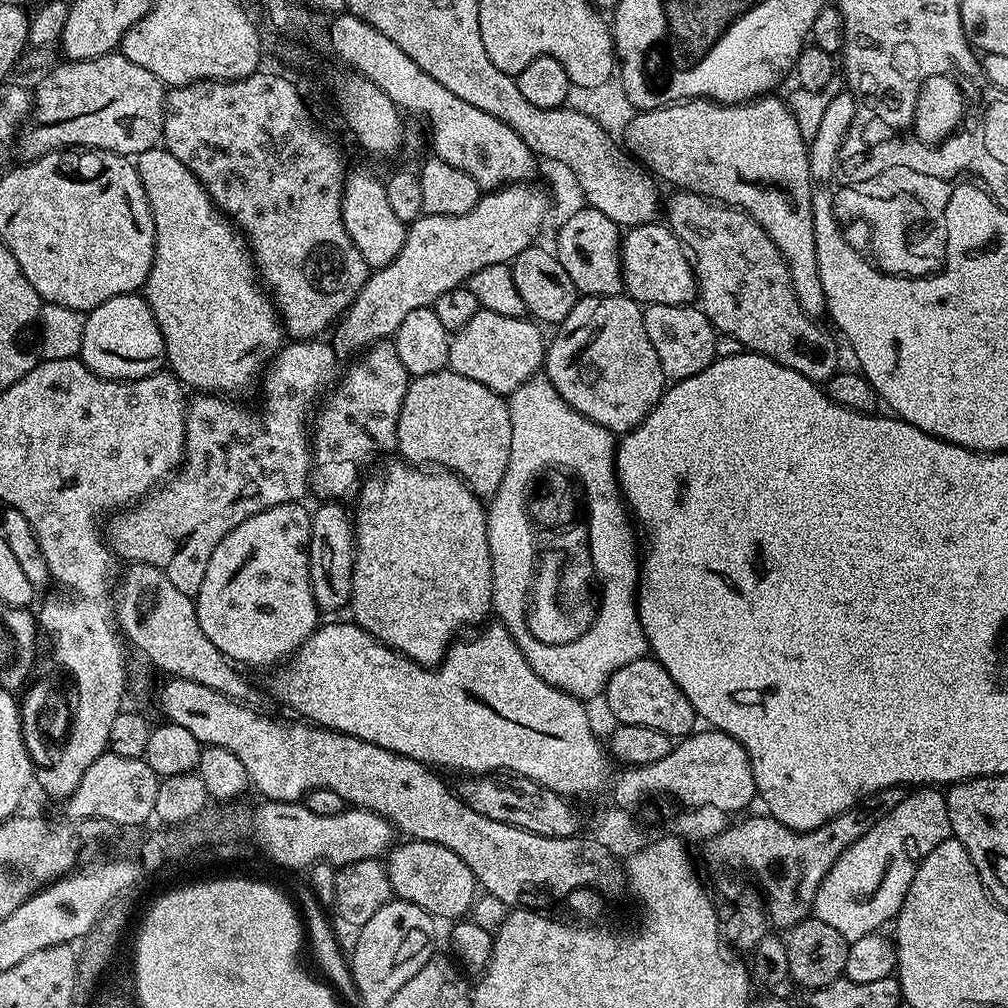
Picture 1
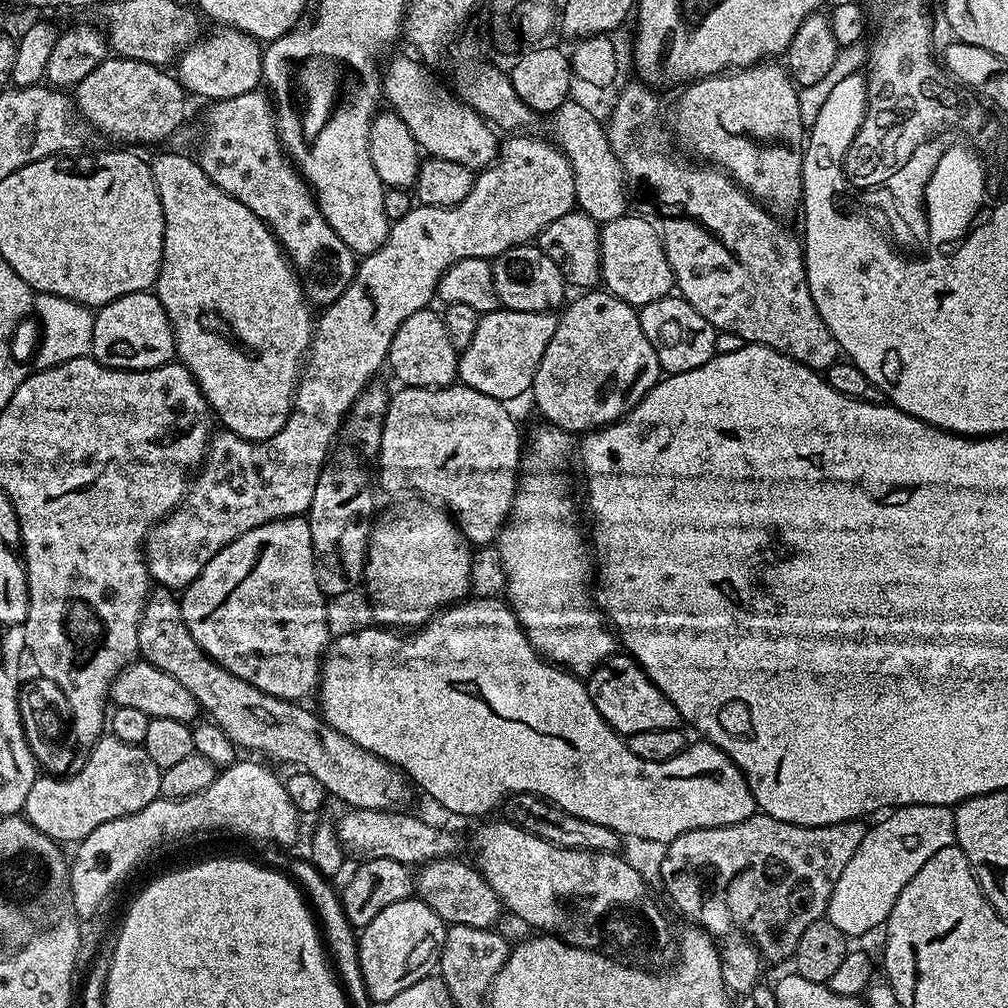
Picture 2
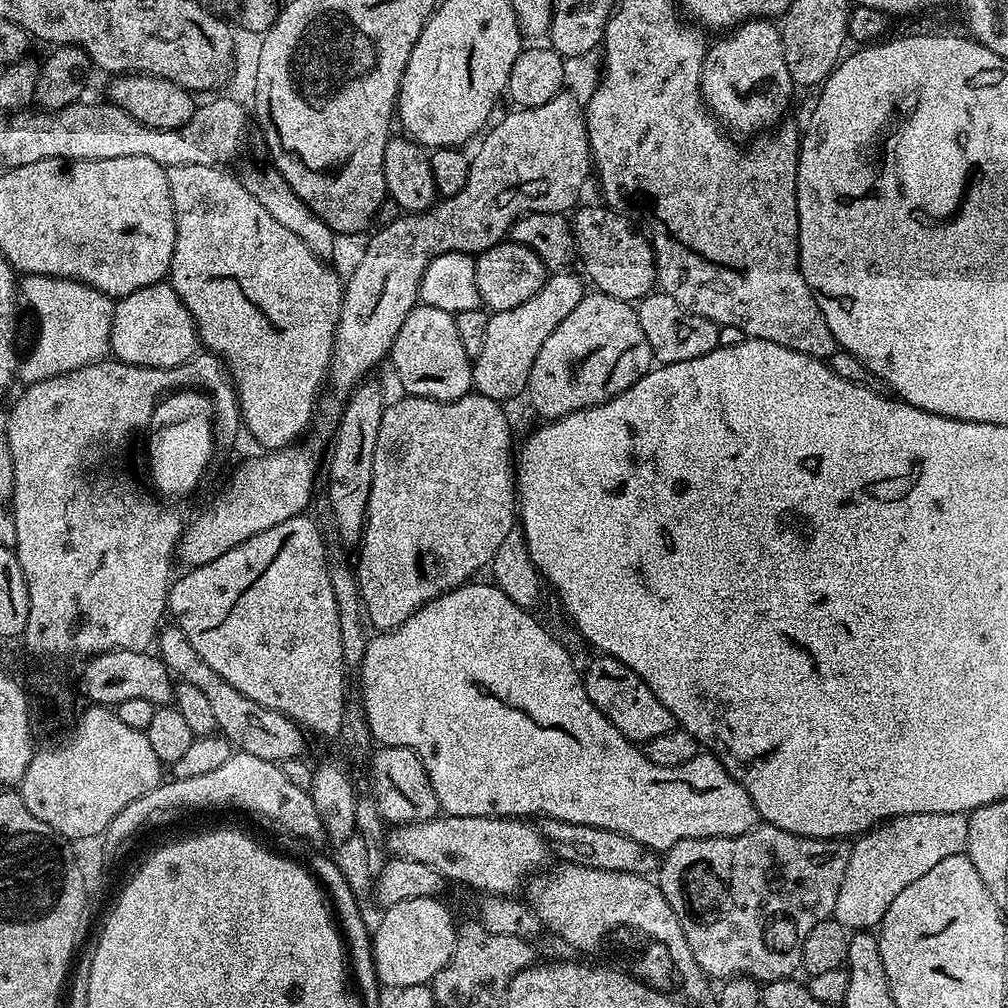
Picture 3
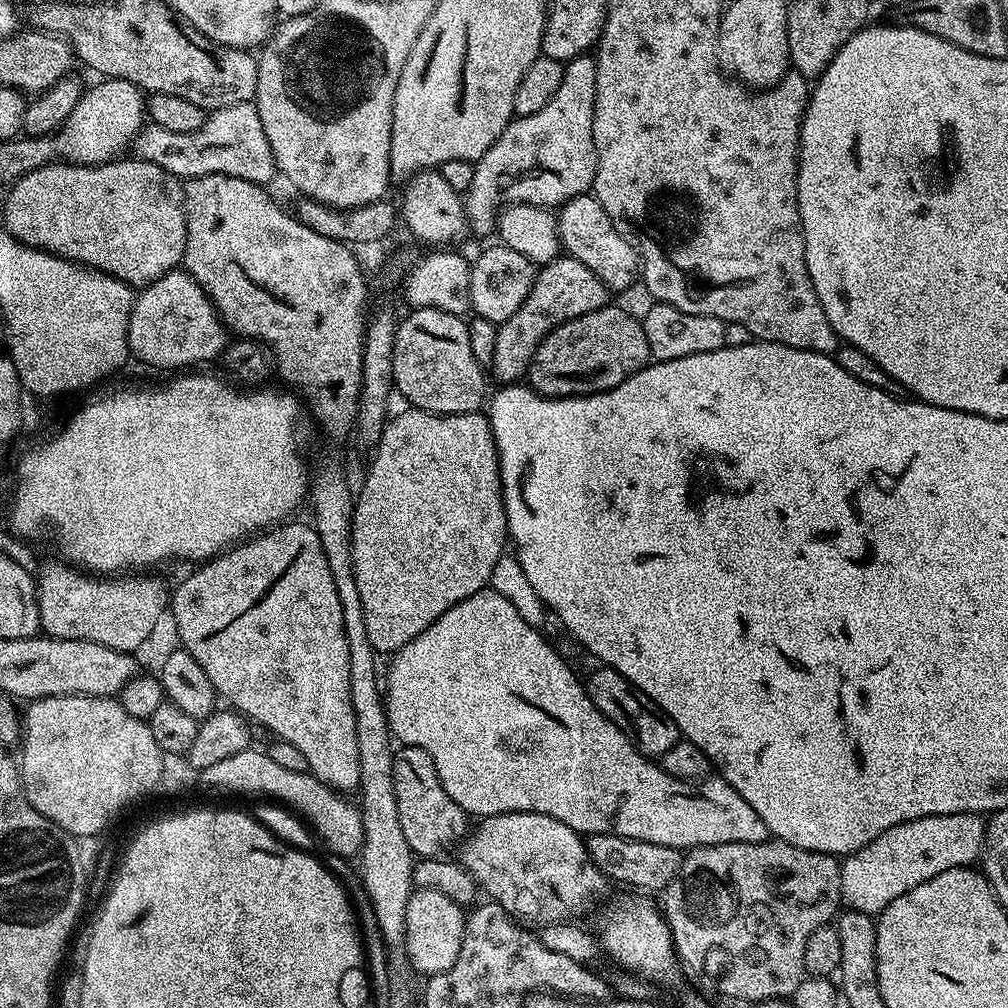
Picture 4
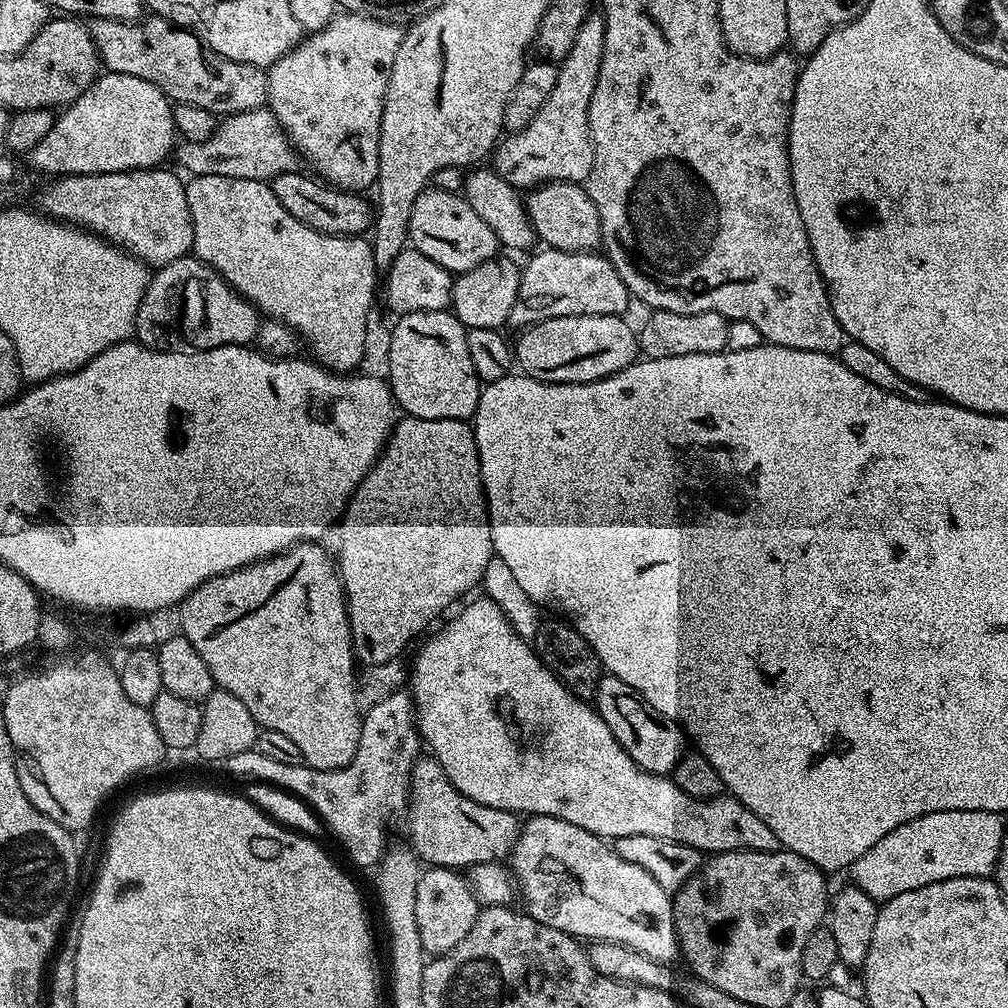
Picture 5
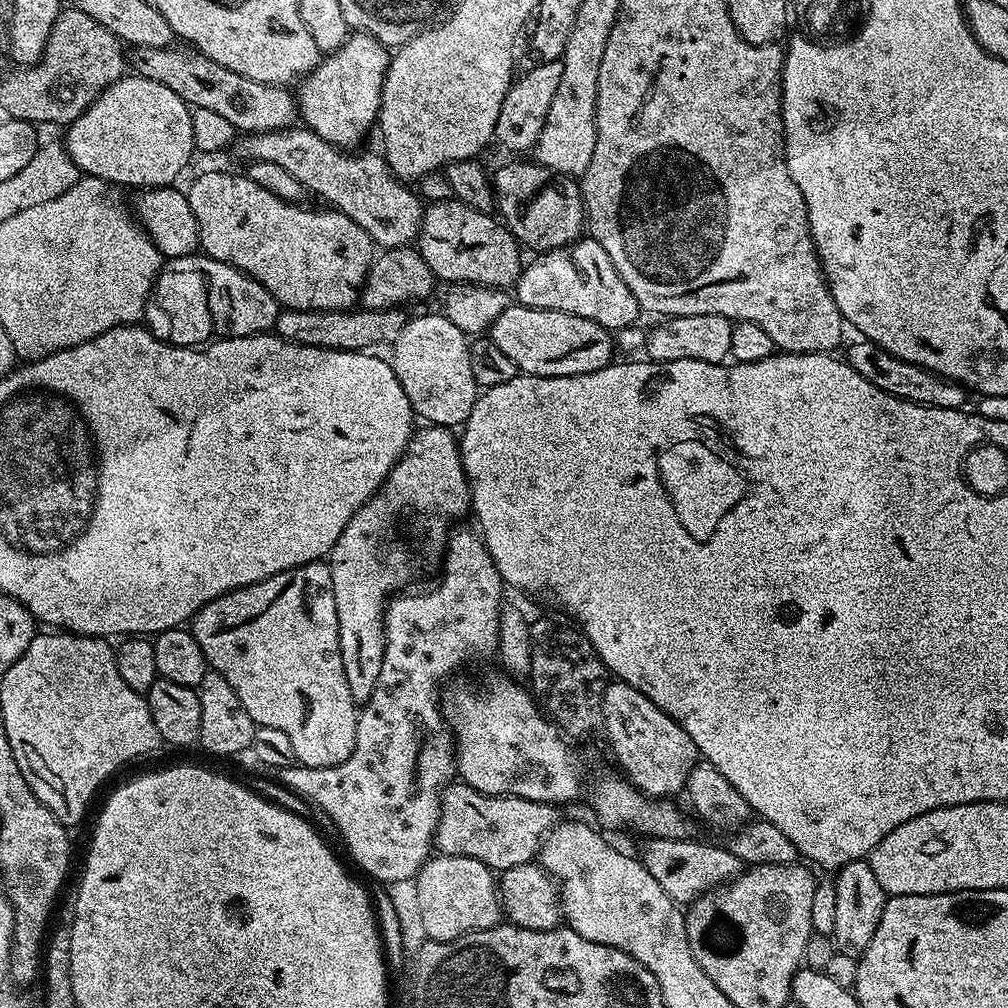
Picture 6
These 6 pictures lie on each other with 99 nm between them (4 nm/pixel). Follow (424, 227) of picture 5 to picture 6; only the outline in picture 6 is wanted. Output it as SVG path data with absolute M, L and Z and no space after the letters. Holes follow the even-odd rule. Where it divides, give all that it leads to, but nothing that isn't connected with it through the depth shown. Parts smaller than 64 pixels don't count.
M455 198L424 208L418 251L440 282L485 284L508 290L515 285L522 271L521 245L507 227L495 215L474 210Z

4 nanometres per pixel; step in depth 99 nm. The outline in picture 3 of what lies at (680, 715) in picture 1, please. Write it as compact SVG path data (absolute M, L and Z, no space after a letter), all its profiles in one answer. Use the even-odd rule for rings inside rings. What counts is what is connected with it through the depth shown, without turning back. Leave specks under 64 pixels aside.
M596 654L596 657L589 662L588 669L586 667L583 669L582 675L584 689L590 702L594 702L594 706L600 713L626 739L643 742L650 738L658 738L658 734L666 734L677 727L677 722L670 714L670 710L666 710L666 706L658 702L650 686L646 686L646 682L642 682L642 678L638 678L638 674L634 674L634 670L618 658Z

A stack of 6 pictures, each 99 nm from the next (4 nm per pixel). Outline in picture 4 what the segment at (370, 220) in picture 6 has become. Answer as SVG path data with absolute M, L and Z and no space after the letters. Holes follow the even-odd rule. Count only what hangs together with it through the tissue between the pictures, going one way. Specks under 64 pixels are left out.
M252 102L209 111L203 126L190 134L178 134L178 130L145 123L136 136L134 148L140 151L137 152L139 159L162 166L162 170L177 178L222 174L268 186L272 175L275 177L278 172L270 142L266 142L266 130L262 130L262 118L258 118L258 110Z

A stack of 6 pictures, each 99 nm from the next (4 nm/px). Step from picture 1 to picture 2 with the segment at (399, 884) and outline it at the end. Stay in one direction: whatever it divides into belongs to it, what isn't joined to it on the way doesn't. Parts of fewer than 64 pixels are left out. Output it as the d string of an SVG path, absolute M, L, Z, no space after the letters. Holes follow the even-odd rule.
M445 858L442 860L431 860L429 864L419 865L418 871L414 876L414 892L419 899L423 900L426 906L438 914L438 918L444 920L445 925L451 926L461 924L462 926L474 926L475 928L492 928L499 920L502 911L502 905L498 894L486 882L486 878L471 863L463 864L457 858Z

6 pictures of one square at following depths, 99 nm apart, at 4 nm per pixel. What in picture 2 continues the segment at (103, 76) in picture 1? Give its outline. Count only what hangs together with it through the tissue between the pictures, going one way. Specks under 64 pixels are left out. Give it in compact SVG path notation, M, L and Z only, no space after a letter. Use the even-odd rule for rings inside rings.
M123 58L104 59L74 89L75 107L89 125L132 144L160 144L170 139L184 120L184 99L185 90L171 71Z

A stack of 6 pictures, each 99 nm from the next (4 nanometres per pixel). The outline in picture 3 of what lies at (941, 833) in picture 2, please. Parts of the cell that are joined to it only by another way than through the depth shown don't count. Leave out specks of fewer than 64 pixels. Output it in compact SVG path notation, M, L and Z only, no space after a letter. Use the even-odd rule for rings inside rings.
M965 813L954 814L906 814L895 816L861 835L852 844L850 862L846 866L846 874L842 878L842 886L838 890L834 918L847 930L872 930L884 919L886 910L890 910L890 902L910 886L910 882L922 878L938 862L951 856L961 855L968 847L968 818Z

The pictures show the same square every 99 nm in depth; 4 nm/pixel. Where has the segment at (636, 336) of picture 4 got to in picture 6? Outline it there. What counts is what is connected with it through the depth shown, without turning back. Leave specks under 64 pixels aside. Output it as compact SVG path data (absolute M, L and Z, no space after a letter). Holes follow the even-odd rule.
M519 302L509 303L502 314L492 323L490 338L502 354L508 355L514 366L525 376L577 376L590 374L594 370L602 370L613 363L614 336L609 329L602 327L590 318L578 318L574 314L566 314L558 310L542 310L531 308Z

